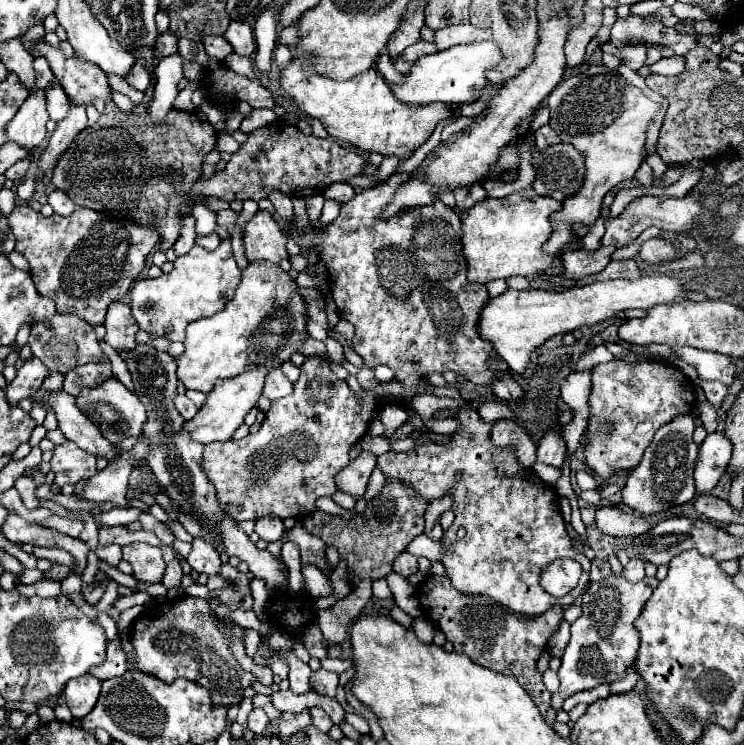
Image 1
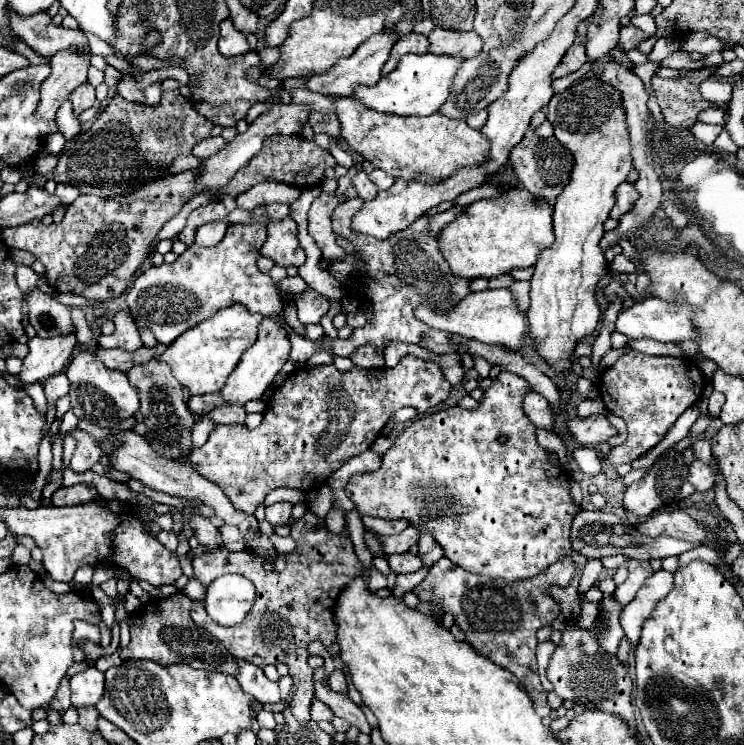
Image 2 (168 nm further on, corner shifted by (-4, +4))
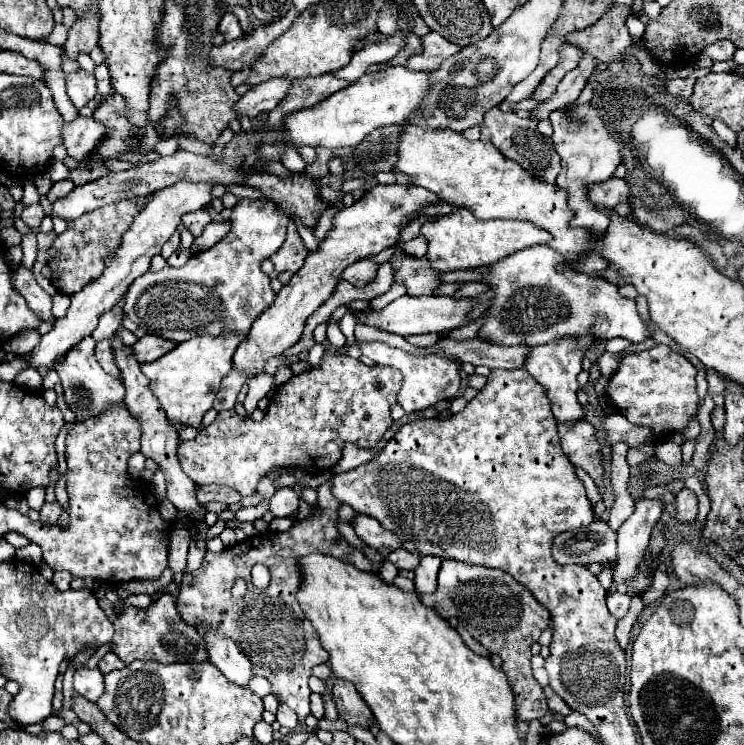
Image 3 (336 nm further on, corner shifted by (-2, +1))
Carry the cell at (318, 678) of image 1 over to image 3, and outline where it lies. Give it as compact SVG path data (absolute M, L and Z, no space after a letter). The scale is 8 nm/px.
M334 680L334 688L332 688L332 698L336 702L338 714L340 718L344 718L348 724L360 724L364 728L368 728L372 724L372 712L366 706L366 702L362 700L362 696L356 692L354 684L348 680Z

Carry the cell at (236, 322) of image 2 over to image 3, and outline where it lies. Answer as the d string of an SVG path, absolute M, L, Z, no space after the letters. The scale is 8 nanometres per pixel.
M222 332L222 336L196 336L174 346L166 356L142 364L142 372L150 380L150 390L160 400L170 420L178 420L188 426L200 426L206 410L212 408L218 384L232 370L232 356L238 344L246 336L236 336L238 332Z

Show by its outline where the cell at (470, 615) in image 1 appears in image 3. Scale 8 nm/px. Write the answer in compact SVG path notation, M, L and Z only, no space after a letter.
M442 560L436 592L420 594L420 600L422 604L434 608L442 618L458 618L458 622L476 642L502 656L502 670L506 672L514 690L520 720L530 722L534 718L542 718L548 712L544 690L532 676L530 644L536 642L540 632L548 628L550 612L522 584L496 568L472 566L458 560Z

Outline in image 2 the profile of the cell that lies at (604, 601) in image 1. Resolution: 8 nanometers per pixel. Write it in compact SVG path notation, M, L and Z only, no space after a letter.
M606 595L602 599L600 607L604 609L602 611L602 629L596 629L600 633L600 645L604 647L606 653L616 655L618 643L620 643L620 639L624 635L624 629L620 625L620 611L622 611L622 607L610 595Z

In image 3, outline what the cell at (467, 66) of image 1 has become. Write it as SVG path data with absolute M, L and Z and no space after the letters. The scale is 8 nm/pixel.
M390 66L378 72L370 72L350 86L334 92L324 104L294 112L286 118L286 128L294 144L302 146L326 146L326 148L346 148L358 146L366 134L376 128L388 128L394 124L404 124L410 116L422 110L424 98L430 94L430 72L410 72L408 66Z

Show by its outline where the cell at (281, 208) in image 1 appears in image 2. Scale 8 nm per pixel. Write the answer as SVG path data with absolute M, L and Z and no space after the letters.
M262 181L252 185L248 191L240 193L236 197L236 203L240 209L252 211L258 205L270 205L270 203L288 203L292 205L300 197L300 189L292 185L280 185L274 181Z

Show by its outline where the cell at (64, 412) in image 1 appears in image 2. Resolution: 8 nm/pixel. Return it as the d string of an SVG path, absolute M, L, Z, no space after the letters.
M202 414L200 421L195 423L192 428L191 449L182 454L182 459L164 459L164 457L156 455L156 453L152 451L152 447L148 445L148 441L144 441L144 439L142 439L140 435L136 435L134 431L118 433L118 435L114 435L114 437L124 437L124 445L120 445L120 449L116 449L116 453L112 453L110 463L112 463L114 469L128 473L132 479L138 479L140 483L144 483L144 485L150 487L150 489L156 489L156 491L162 491L162 493L168 493L168 495L176 495L176 497L184 497L184 499L200 499L200 501L204 501L204 505L210 505L210 507L216 511L216 515L222 517L228 525L236 525L236 527L242 531L244 539L254 539L254 537L258 535L258 531L254 529L254 527L258 525L256 517L254 517L254 515L248 515L248 513L240 513L240 511L230 503L230 499L222 493L222 489L220 489L218 485L214 485L212 481L200 477L200 475L192 469L192 465L190 465L190 461L188 461L187 456L189 453L207 441L209 434L214 430L216 425L214 421L208 419L207 414Z

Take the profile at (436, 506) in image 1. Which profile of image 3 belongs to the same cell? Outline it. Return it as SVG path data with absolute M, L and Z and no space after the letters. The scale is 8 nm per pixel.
M420 556L420 564L414 570L416 578L416 592L434 592L436 590L436 576L438 576L438 568L440 568L440 558L438 556Z

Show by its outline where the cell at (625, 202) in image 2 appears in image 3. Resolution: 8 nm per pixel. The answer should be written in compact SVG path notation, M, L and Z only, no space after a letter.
M610 178L590 188L590 200L596 206L604 206L608 210L614 210L614 206L620 202L628 202L628 196L630 196L630 186L622 178Z

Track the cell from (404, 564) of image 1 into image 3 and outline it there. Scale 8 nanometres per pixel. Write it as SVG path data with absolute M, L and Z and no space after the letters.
M404 548L390 552L390 554L388 554L388 560L390 560L398 570L416 570L416 566L418 566L418 556L406 552Z

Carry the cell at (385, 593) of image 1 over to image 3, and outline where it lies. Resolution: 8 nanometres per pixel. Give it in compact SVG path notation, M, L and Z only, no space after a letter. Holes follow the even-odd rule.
M330 480L318 486L318 508L306 520L296 520L288 532L264 532L266 536L256 534L254 538L246 538L240 546L230 546L218 554L206 552L204 562L198 570L186 572L180 584L178 594L178 612L182 620L194 628L206 626L210 632L220 632L222 636L234 640L242 652L252 662L252 672L258 676L266 676L272 684L274 696L286 702L296 714L298 722L304 724L310 714L310 694L308 678L312 674L312 666L328 660L328 652L322 648L318 640L318 632L304 616L296 594L302 586L302 570L298 560L312 552L324 552L342 562L360 566L368 572L374 572L370 560L352 548L342 534L338 532L338 508L340 502L330 492ZM254 564L264 564L270 570L270 584L264 590L258 590L250 582L250 570ZM242 578L248 586L242 598L232 596L234 582Z

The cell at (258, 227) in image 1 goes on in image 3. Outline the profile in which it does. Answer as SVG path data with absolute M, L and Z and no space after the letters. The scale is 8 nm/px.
M294 222L288 224L288 234L286 234L286 242L282 244L282 248L270 256L276 272L284 272L284 270L290 270L290 272L298 272L304 264L304 258L308 256L308 250L304 248L298 232L296 232L296 226Z

